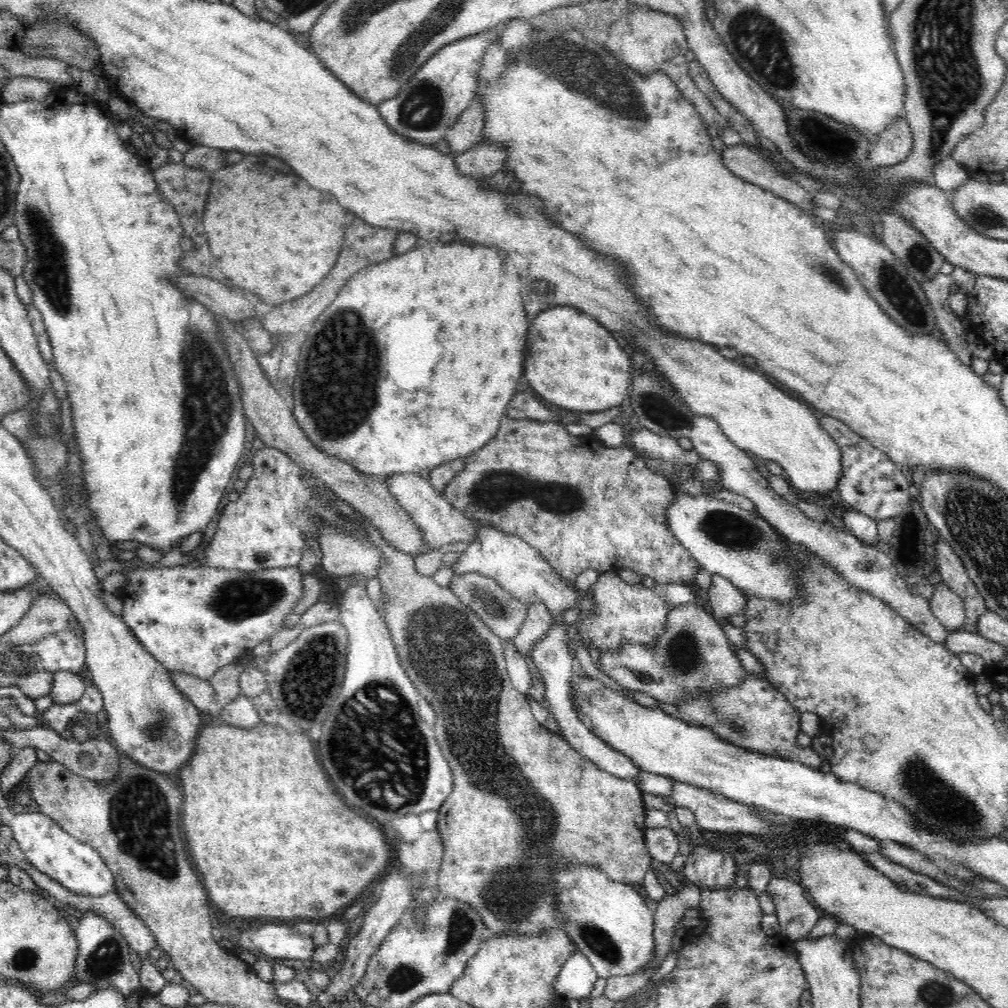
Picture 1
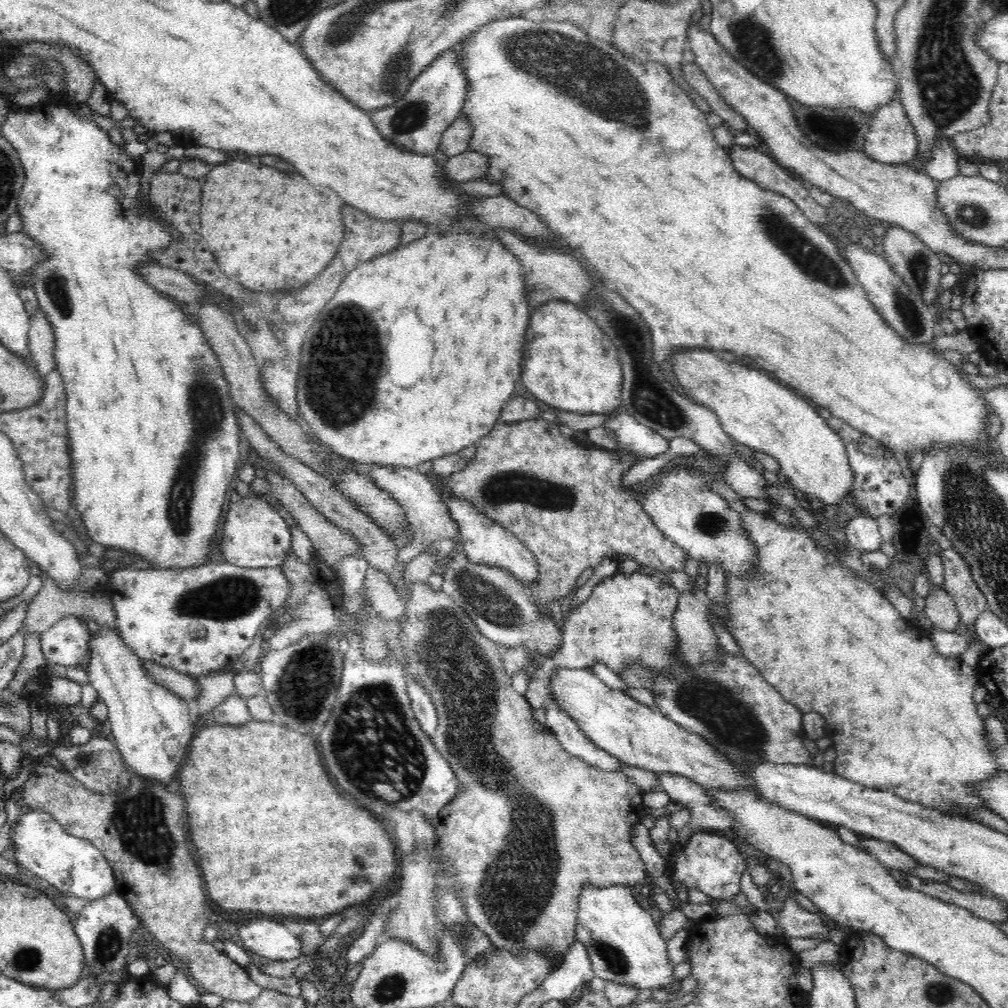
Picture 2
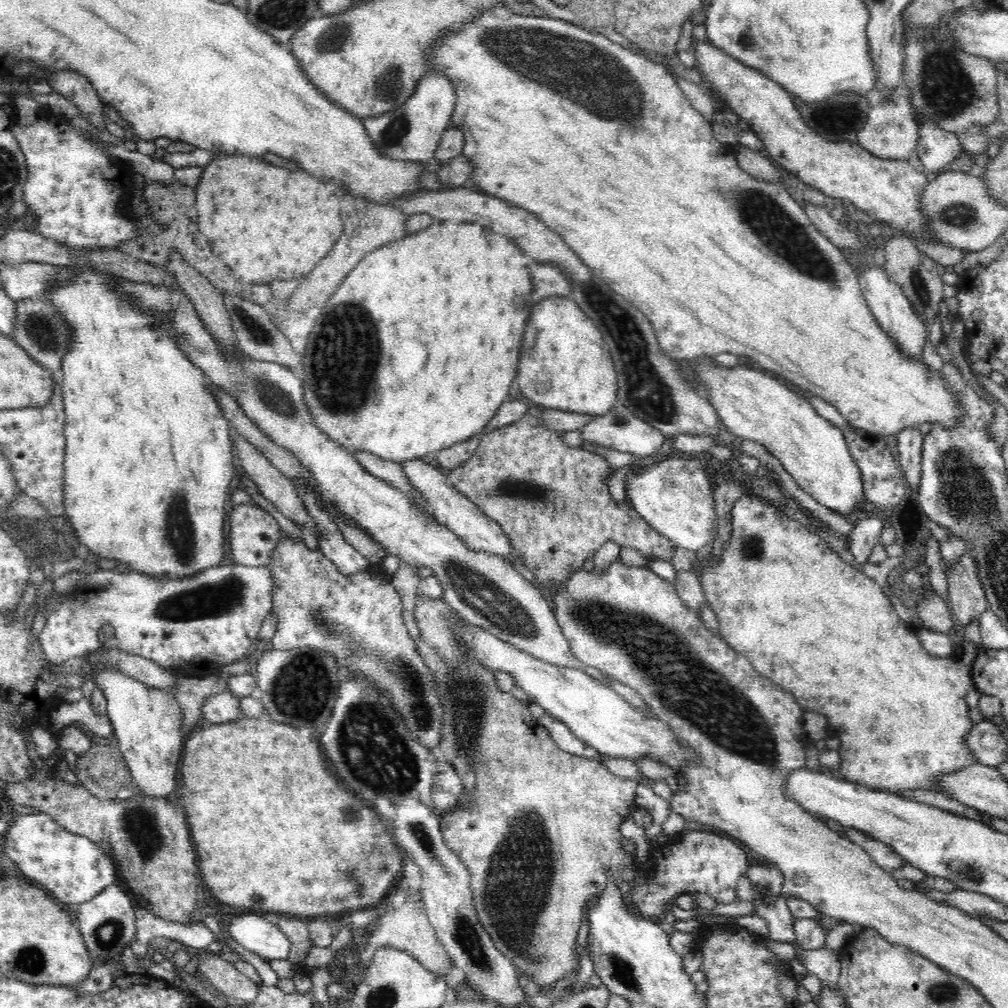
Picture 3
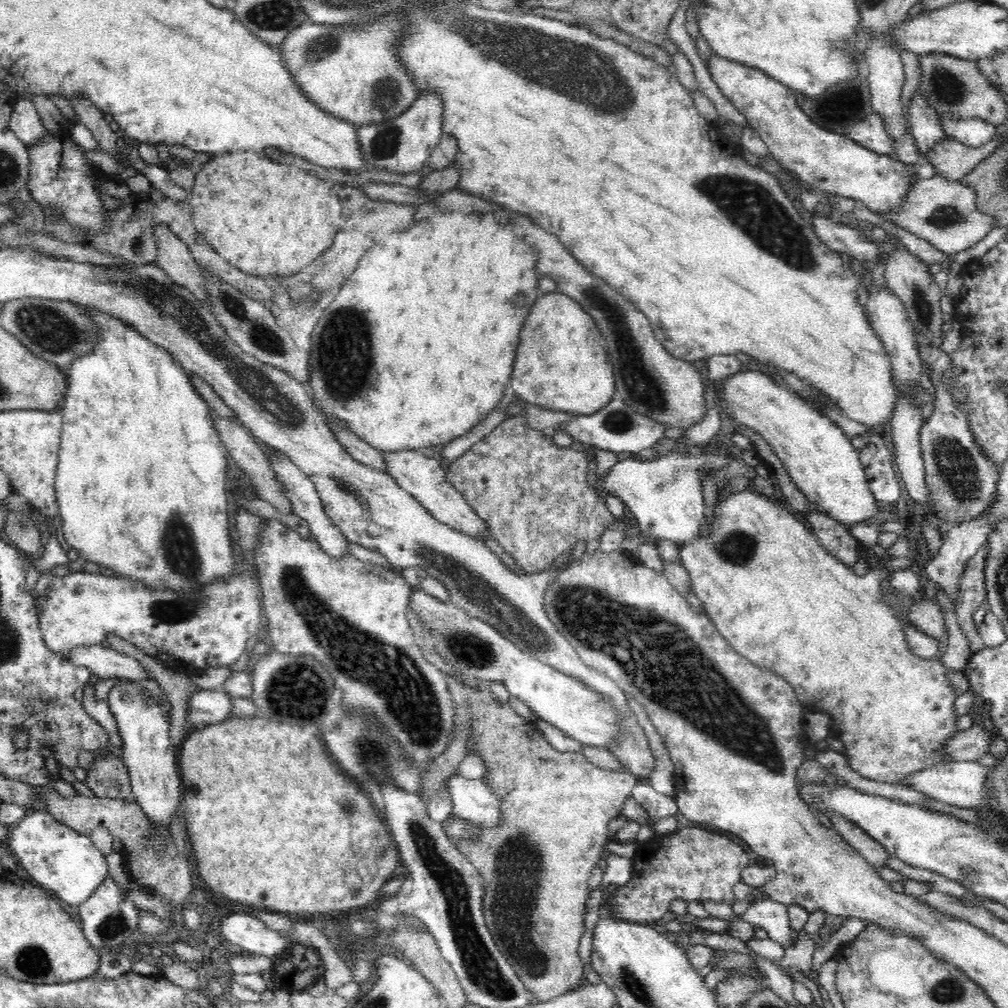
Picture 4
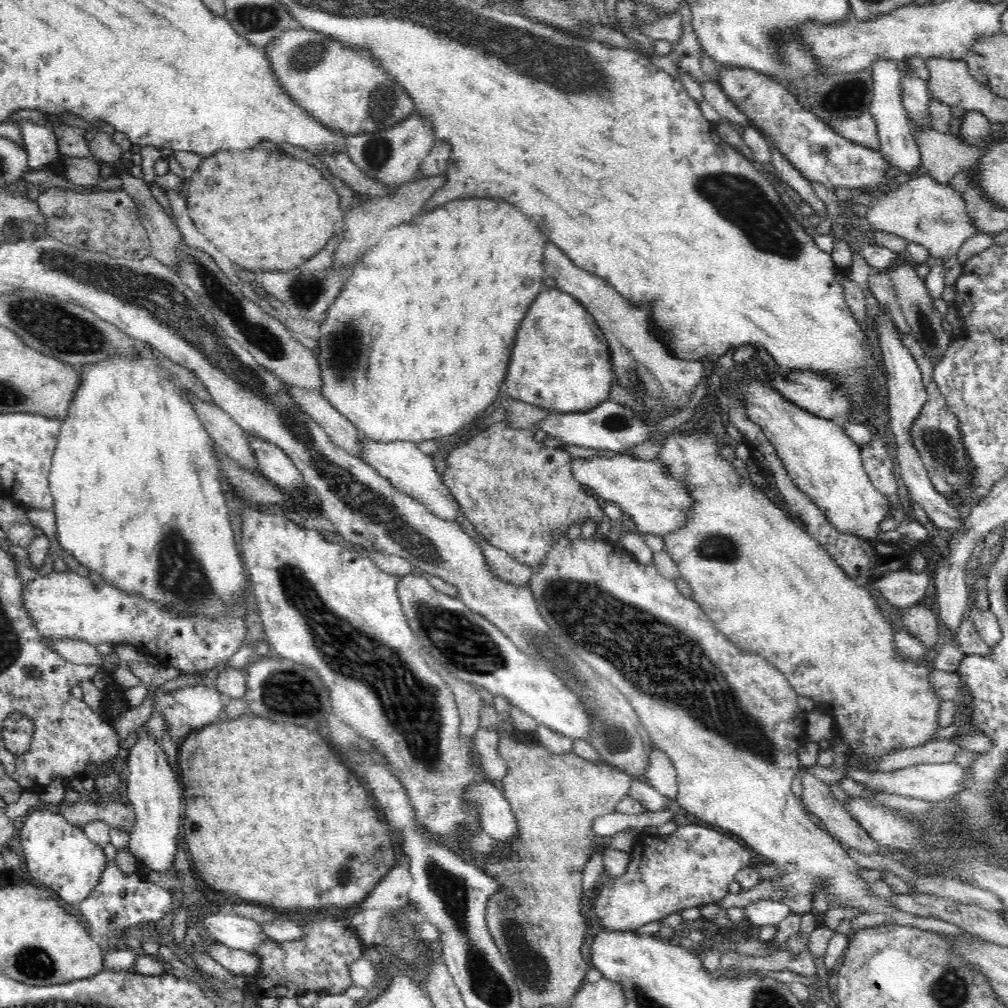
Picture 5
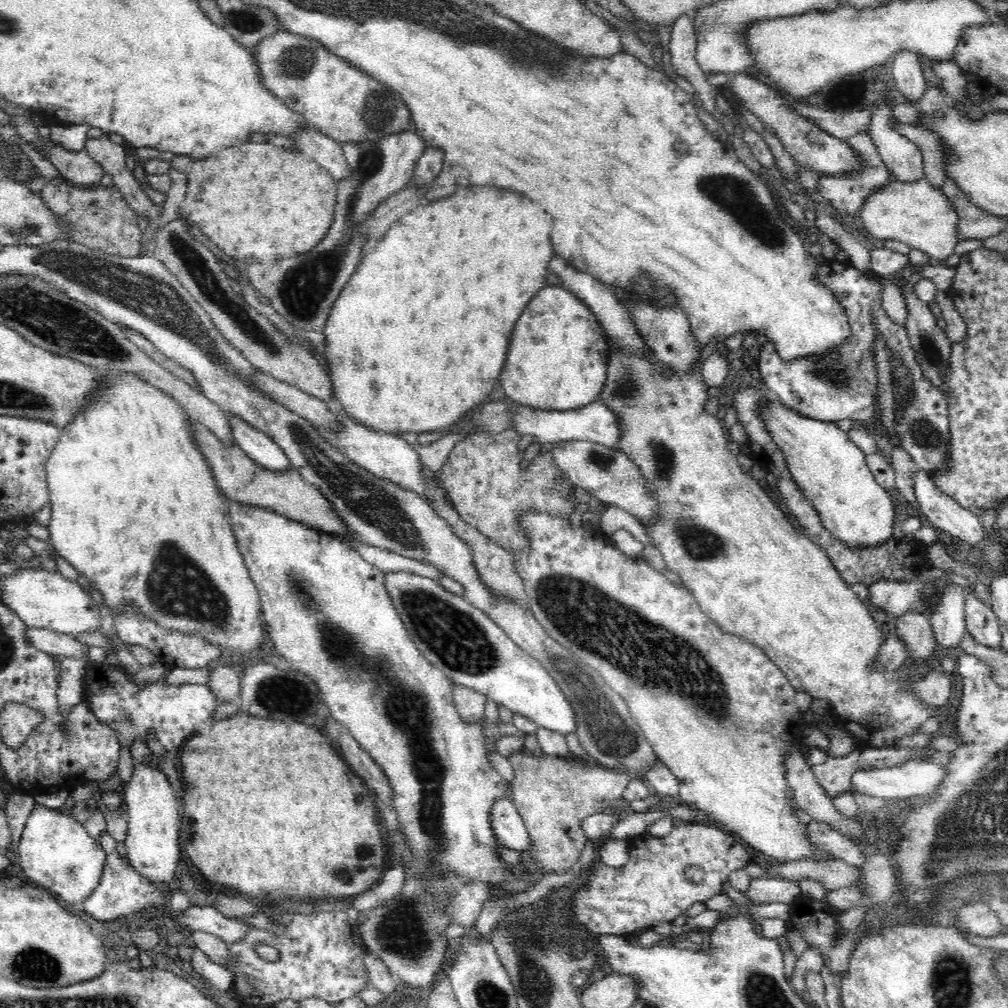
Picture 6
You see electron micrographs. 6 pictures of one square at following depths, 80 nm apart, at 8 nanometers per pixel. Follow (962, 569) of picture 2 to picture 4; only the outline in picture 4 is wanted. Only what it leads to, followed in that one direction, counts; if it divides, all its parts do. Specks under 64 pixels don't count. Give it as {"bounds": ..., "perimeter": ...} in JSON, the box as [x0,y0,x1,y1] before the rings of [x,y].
{"bounds":[955,551,987,652],"perimeter":[[[980,551],[966,563],[961,572],[959,593],[955,600],[955,614],[962,632],[968,637],[972,652],[986,650],[978,629],[974,626],[974,612],[987,602],[985,568],[987,555]]]}

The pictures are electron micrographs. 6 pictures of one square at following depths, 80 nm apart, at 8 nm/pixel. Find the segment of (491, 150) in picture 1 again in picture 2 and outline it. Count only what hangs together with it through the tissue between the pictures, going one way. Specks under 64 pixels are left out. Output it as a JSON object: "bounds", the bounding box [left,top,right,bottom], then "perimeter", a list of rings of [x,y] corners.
{"bounds":[444,149,490,182],"perimeter":[[[470,149],[468,152],[451,156],[444,166],[444,171],[451,182],[468,182],[484,177],[490,161],[488,155]]]}

